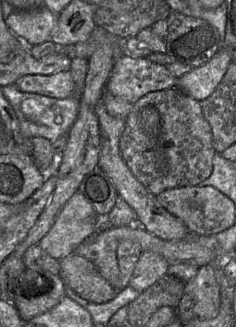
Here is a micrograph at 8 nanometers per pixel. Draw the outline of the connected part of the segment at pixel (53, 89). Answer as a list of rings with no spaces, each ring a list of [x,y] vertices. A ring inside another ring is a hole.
[[[70,70],[53,74],[27,74],[16,81],[23,92],[63,99],[75,94],[75,83]]]

